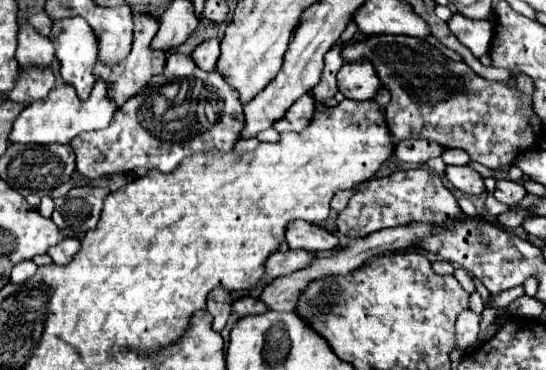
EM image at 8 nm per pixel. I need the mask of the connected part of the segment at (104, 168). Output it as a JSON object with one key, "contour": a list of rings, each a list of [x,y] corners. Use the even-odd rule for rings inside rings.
{"contour":[[[172,53],[166,61],[164,73],[152,77],[140,95],[132,97],[124,109],[116,111],[112,123],[106,129],[80,133],[80,137],[76,137],[70,145],[76,155],[76,169],[90,179],[110,177],[118,173],[126,175],[138,167],[172,173],[180,167],[184,157],[190,157],[198,151],[232,151],[234,143],[240,139],[240,125],[244,125],[242,119],[242,105],[236,101],[236,93],[228,89],[228,83],[218,73],[202,71],[190,55]]]}

